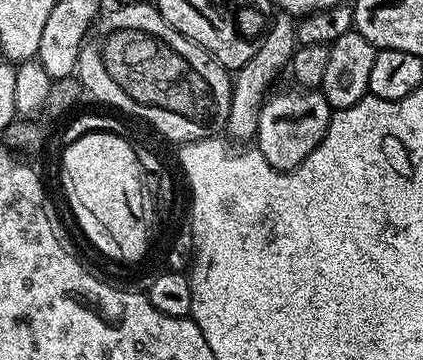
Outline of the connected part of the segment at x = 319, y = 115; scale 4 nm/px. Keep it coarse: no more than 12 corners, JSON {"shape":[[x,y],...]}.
{"shape":[[318,89],[271,94],[256,150],[290,171],[320,145],[332,108]]}

